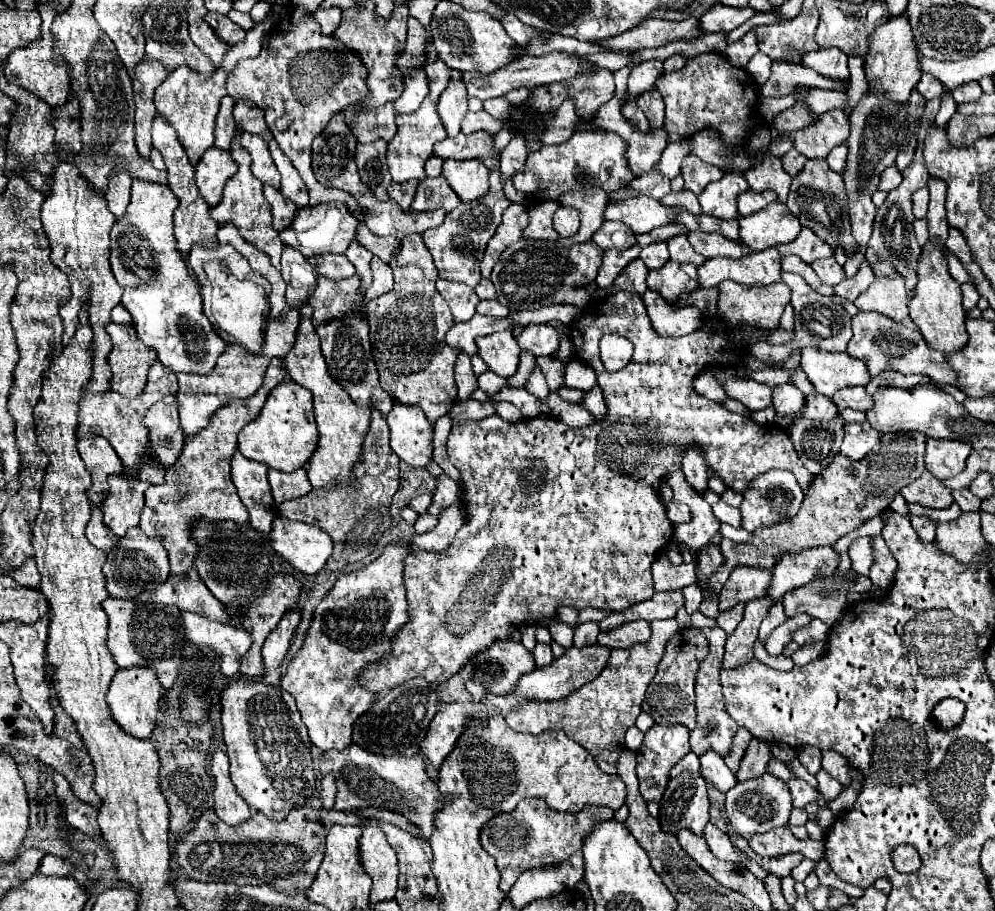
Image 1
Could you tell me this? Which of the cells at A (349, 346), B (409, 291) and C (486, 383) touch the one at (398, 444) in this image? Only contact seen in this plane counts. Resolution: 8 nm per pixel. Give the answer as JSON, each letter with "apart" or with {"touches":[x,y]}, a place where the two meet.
{"A":{"touches":[390,410]},"B":{"touches":[418,407]},"C":"apart"}

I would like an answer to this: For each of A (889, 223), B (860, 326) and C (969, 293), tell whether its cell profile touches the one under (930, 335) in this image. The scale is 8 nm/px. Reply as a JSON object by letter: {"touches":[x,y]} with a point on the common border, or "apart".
{"A":{"touches":[916,273]},"B":{"touches":[926,342]},"C":{"touches":[961,299]}}

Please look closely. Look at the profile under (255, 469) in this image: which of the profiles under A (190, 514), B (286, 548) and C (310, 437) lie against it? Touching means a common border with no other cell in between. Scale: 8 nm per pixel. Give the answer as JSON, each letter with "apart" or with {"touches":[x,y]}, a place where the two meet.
{"A":{"touches":[236,489]},"B":{"touches":[271,525]},"C":{"touches":[251,459]}}

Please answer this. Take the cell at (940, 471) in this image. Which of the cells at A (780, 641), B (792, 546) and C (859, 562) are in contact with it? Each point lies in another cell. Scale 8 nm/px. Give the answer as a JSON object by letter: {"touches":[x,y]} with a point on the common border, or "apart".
{"A":"apart","B":{"touches":[924,454]},"C":"apart"}

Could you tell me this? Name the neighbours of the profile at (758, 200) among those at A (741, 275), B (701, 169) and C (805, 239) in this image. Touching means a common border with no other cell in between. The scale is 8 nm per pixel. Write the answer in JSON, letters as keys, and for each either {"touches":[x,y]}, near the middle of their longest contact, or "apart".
{"A":"apart","B":"apart","C":"apart"}

